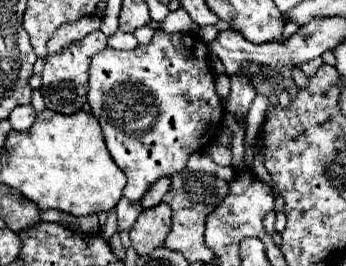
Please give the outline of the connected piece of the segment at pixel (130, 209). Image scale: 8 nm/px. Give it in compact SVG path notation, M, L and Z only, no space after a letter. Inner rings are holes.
M126 197L120 199L120 203L116 205L116 215L118 215L118 231L130 231L134 221L138 219L142 207L130 203Z

